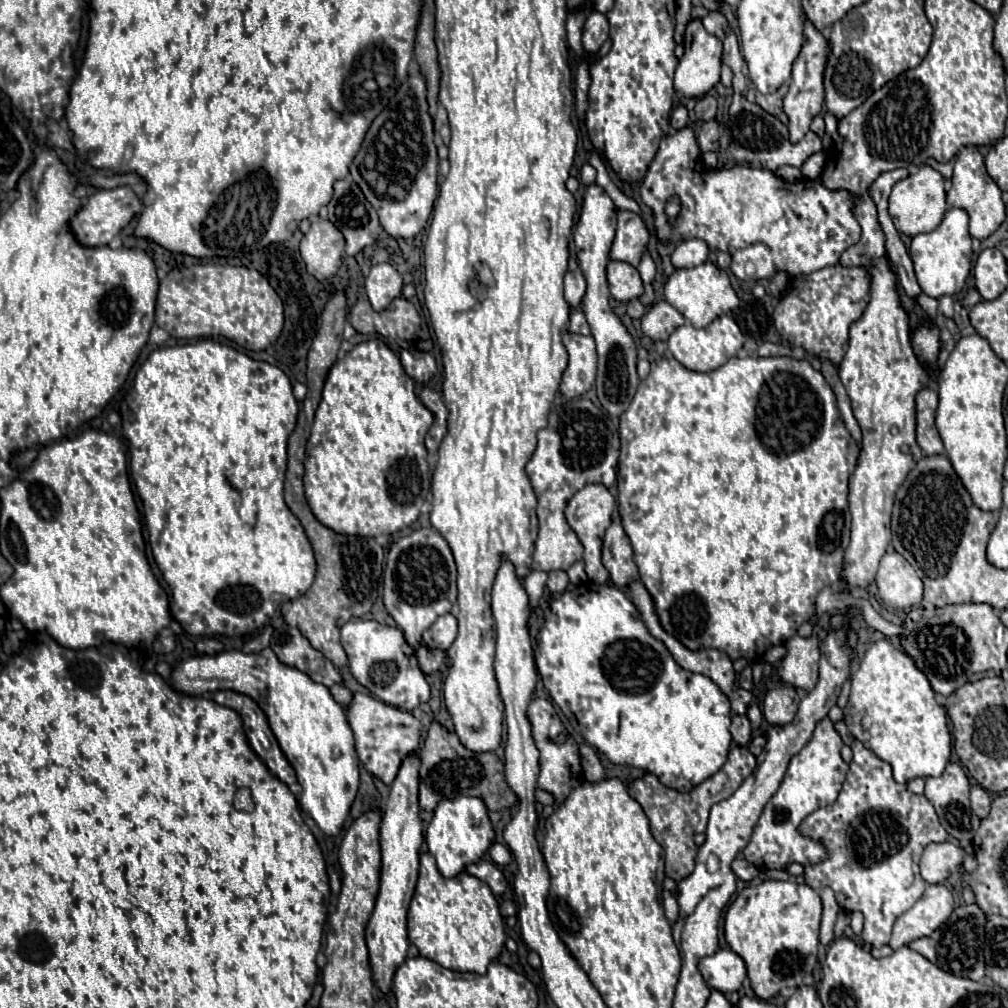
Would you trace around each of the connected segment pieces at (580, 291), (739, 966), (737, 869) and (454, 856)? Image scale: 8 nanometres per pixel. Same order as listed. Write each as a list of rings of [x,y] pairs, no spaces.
[[[581,270],[565,274],[565,300],[569,302],[571,308],[583,306],[585,290],[587,290],[587,282],[585,282],[585,276]]]
[[[717,950],[699,962],[699,970],[707,984],[723,994],[737,992],[747,978],[747,968],[741,956],[733,950]]]
[[[735,858],[731,864],[731,870],[737,874],[737,878],[741,878],[745,882],[751,882],[759,874],[759,870],[753,864],[749,864],[745,858]]]
[[[457,796],[453,800],[439,802],[435,808],[435,816],[427,826],[425,842],[429,846],[429,854],[433,854],[437,860],[439,872],[445,878],[461,874],[471,862],[479,862],[495,842],[495,832],[485,802],[477,796]]]

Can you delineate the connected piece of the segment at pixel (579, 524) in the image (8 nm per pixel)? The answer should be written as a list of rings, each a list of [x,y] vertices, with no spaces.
[[[589,484],[583,490],[579,490],[567,504],[565,510],[565,518],[567,524],[573,528],[573,532],[577,534],[577,538],[581,540],[581,544],[585,546],[585,554],[583,554],[583,562],[585,562],[585,572],[589,576],[589,580],[593,580],[595,584],[609,584],[611,576],[607,572],[607,568],[601,564],[601,544],[603,544],[603,534],[611,524],[611,516],[615,510],[615,498],[611,496],[611,492],[603,486],[603,484]]]

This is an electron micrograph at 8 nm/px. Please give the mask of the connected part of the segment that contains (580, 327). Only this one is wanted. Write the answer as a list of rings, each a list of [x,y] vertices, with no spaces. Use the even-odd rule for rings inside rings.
[[[573,312],[571,314],[571,324],[569,324],[569,332],[575,332],[575,334],[591,334],[591,328],[587,324],[587,318],[583,312]]]

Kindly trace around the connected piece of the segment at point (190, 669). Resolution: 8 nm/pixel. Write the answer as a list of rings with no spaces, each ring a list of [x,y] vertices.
[[[270,647],[261,650],[259,654],[243,654],[241,650],[225,650],[215,656],[203,654],[203,656],[181,660],[173,666],[169,684],[173,690],[187,694],[187,696],[203,696],[207,692],[233,690],[233,692],[253,698],[261,706],[265,716],[269,718],[269,726],[283,754],[287,756],[287,760],[297,772],[297,780],[303,788],[301,798],[299,798],[301,808],[317,822],[317,826],[325,834],[329,836],[339,834],[359,788],[359,762],[354,748],[354,735],[345,718],[345,708],[333,700],[333,696],[323,684],[313,682],[307,674],[303,674],[301,670],[295,670],[293,666],[279,662],[279,658],[273,654]]]

